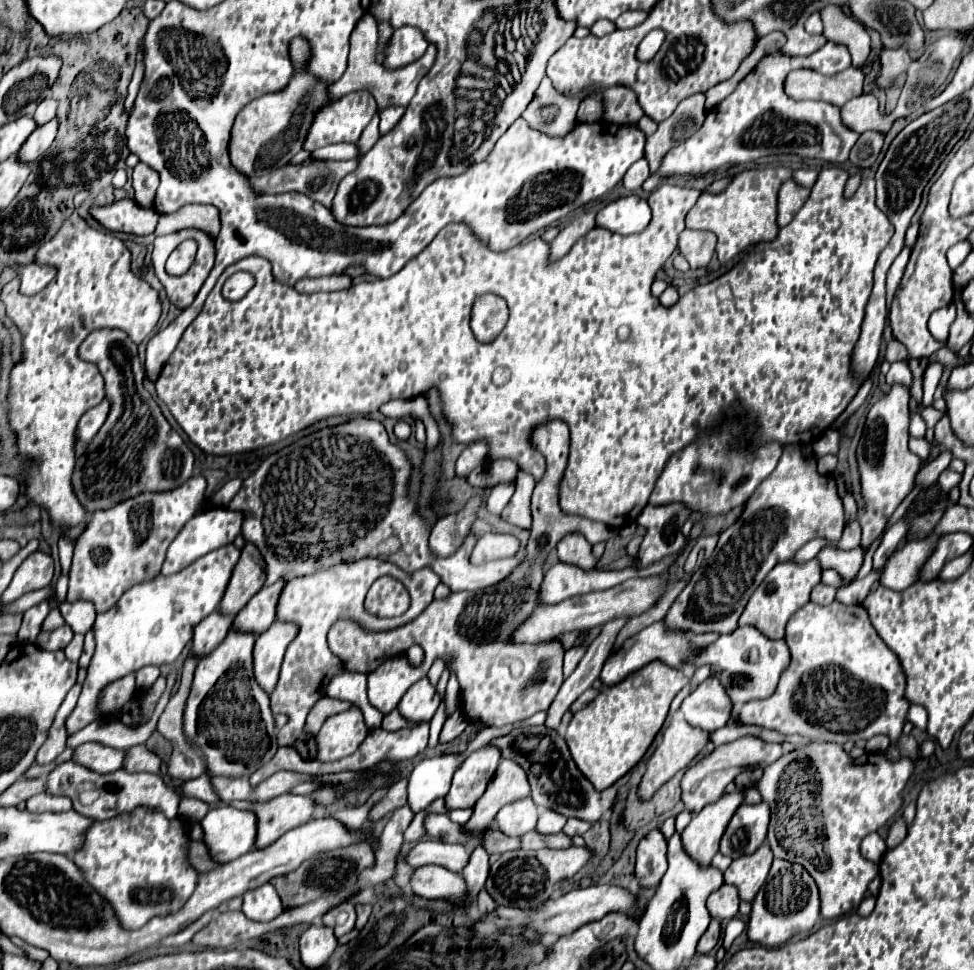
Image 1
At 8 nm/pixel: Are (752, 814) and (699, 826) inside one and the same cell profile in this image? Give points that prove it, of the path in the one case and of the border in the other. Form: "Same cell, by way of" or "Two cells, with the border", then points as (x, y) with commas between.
Two cells, with the border (719, 851), (719, 844), (727, 824), (730, 822), (731, 816), (736, 812), (736, 809), (743, 802)

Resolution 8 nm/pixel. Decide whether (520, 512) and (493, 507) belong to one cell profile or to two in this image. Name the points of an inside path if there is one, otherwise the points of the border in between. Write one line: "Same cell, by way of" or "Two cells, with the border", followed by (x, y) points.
Two cells, with the border (499, 516), (499, 514), (504, 510), (504, 507), (506, 507), (506, 505), (510, 502), (510, 499), (514, 494), (515, 482)

